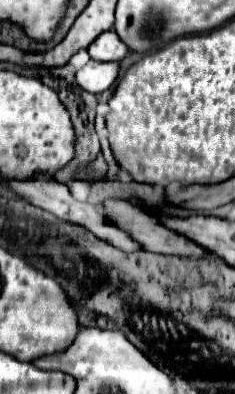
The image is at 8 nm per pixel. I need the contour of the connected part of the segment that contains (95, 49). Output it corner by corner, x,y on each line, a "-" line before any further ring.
106,30
88,46
88,54
98,62
118,62
128,54
128,46
118,38
114,30

